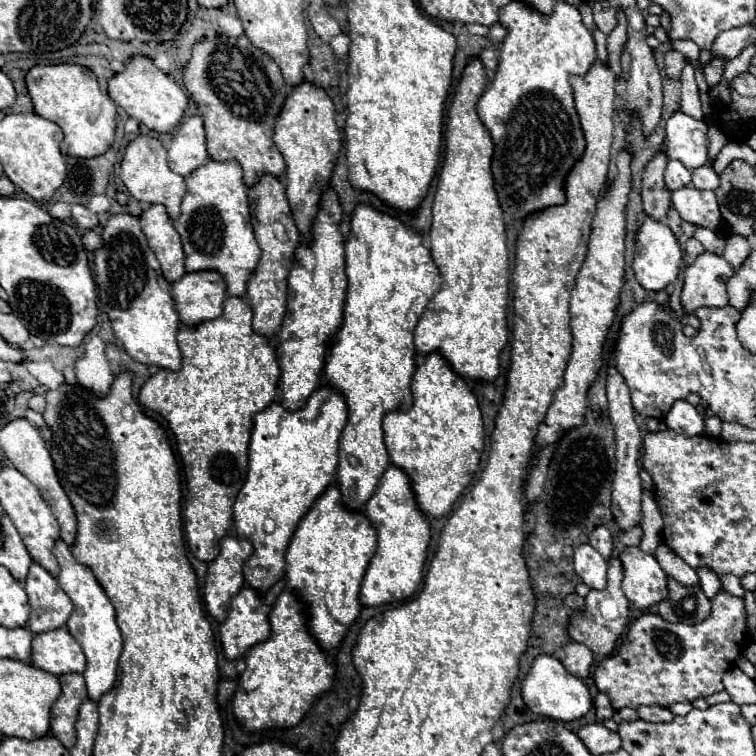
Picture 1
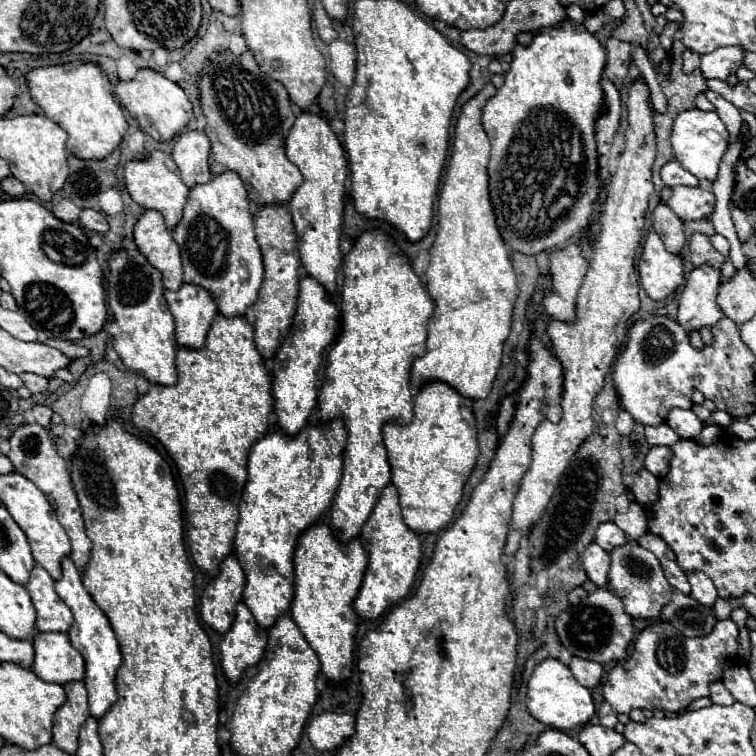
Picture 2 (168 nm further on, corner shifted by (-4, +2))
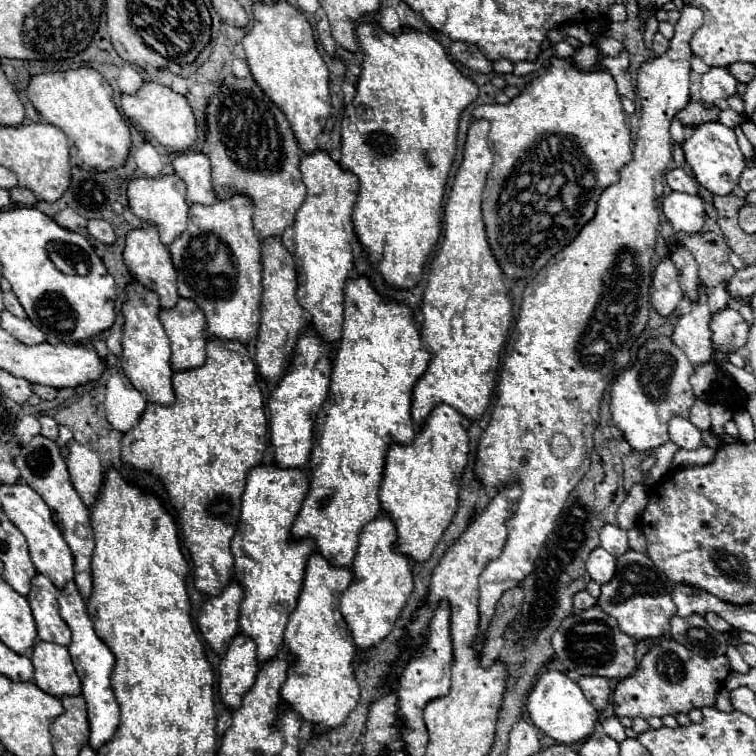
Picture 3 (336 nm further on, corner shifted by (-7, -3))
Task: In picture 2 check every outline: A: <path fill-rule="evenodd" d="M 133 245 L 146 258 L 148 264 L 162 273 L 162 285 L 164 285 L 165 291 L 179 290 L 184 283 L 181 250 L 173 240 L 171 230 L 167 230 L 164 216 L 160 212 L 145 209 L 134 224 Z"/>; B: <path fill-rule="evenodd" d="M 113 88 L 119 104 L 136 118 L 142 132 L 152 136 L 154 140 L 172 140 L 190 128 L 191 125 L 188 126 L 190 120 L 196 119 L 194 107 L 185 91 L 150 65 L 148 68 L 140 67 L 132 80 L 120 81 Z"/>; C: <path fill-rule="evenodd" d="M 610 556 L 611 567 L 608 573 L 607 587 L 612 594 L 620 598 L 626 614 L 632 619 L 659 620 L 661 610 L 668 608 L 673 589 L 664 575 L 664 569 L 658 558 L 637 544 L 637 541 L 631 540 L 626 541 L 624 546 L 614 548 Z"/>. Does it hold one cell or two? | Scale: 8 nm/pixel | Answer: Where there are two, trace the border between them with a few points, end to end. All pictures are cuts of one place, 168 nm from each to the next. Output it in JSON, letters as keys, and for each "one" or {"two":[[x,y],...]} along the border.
{"A":"one","B":"one","C":"one"}

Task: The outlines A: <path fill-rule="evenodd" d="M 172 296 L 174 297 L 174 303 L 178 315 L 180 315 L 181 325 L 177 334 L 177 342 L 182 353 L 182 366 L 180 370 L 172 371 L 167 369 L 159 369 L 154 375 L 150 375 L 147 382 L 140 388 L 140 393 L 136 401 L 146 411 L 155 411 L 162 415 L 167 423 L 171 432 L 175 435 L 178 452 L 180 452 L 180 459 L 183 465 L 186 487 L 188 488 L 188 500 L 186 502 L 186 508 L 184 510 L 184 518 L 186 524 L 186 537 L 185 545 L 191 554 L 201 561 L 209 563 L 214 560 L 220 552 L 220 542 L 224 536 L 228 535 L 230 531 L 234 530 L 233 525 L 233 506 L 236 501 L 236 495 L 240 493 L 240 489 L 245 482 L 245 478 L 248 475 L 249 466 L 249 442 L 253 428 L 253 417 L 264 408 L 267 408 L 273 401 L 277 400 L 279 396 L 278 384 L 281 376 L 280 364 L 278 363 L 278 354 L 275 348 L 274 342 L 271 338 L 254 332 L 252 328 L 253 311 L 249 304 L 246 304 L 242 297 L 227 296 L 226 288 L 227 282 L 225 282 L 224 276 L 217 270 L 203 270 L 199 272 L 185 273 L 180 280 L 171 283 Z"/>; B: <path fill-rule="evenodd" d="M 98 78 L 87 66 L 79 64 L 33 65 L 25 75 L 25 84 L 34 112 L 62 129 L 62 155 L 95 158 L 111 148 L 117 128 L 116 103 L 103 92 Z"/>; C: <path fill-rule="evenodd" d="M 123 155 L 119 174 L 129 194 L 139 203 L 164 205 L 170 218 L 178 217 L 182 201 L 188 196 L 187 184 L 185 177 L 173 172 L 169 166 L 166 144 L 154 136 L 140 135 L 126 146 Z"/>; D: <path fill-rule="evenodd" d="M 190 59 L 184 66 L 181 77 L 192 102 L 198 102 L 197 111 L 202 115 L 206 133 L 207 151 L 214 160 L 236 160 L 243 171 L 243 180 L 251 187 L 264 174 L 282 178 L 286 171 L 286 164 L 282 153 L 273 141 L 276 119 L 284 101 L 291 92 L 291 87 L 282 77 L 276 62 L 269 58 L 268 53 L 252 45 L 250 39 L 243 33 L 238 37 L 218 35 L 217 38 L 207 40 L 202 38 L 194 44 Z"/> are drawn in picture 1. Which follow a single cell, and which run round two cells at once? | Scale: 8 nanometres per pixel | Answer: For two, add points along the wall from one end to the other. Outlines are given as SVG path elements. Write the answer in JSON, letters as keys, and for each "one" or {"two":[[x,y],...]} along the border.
{"A":{"two":[[227,296],[222,304],[222,312],[216,317],[205,319],[194,325],[181,323]]},"B":"one","C":"one","D":"one"}

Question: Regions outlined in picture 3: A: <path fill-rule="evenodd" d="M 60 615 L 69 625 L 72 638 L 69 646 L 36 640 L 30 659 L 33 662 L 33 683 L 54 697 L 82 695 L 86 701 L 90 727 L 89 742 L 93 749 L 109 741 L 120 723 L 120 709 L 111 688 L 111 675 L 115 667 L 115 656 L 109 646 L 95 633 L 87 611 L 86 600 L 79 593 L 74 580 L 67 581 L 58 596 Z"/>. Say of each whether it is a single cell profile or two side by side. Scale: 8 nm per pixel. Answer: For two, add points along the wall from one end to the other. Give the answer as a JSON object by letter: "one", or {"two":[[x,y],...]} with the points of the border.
{"A":{"two":[[68,646],[67,650],[75,672],[79,677],[82,694]]}}

